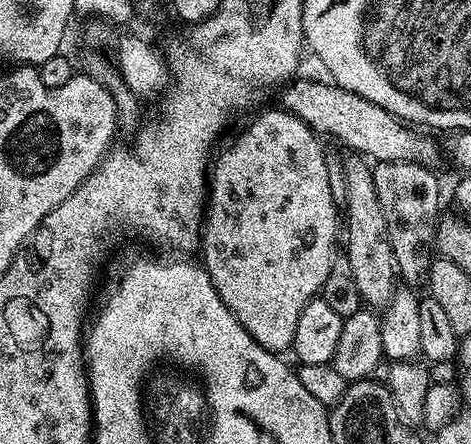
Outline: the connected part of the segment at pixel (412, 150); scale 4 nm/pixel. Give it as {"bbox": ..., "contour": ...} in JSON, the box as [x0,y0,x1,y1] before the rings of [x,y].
{"bbox":[282,78,436,164],"contour":[[[304,78],[301,82],[290,83],[284,90],[282,106],[295,118],[305,122],[317,135],[333,134],[342,145],[352,149],[349,151],[367,156],[376,162],[428,164],[436,154],[435,148],[420,135],[423,133],[419,129],[405,124],[389,110],[383,110],[370,100],[344,90],[328,80],[311,82],[310,79]]]}

